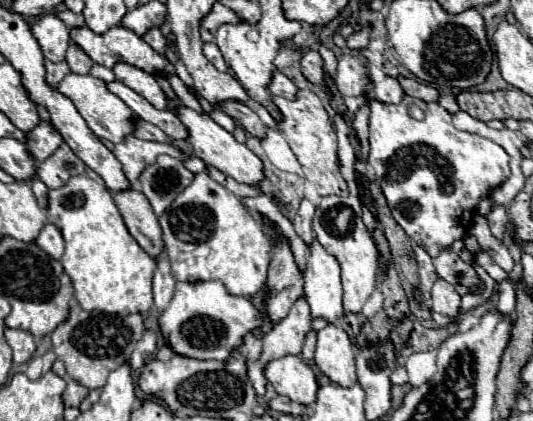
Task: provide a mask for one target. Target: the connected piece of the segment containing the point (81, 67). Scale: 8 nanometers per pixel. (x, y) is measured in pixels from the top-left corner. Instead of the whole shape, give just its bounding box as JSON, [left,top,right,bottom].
[66,45,92,75]

